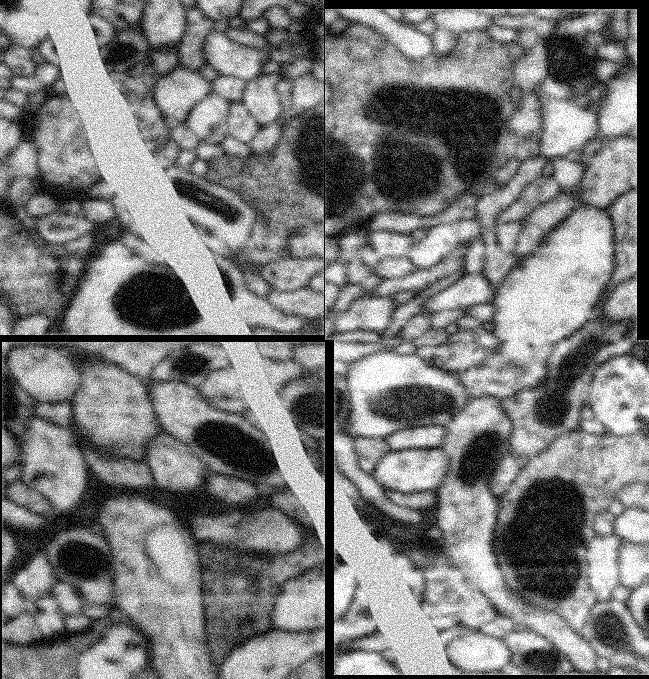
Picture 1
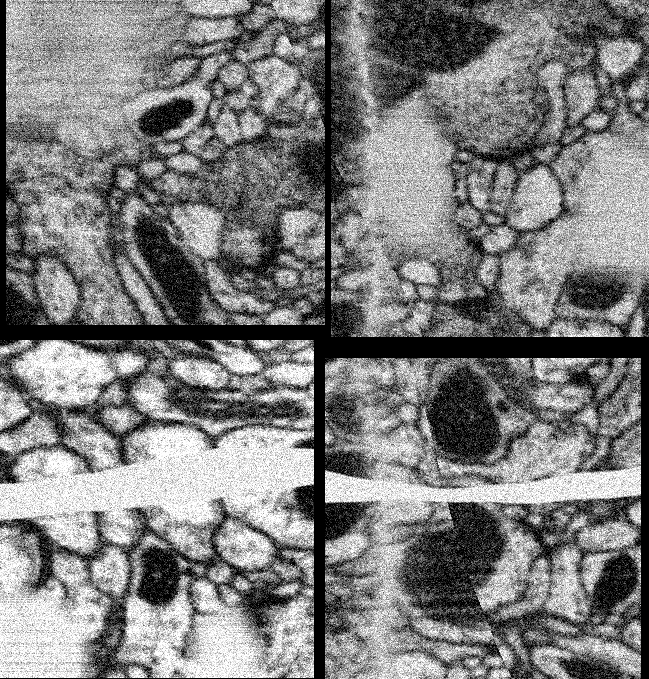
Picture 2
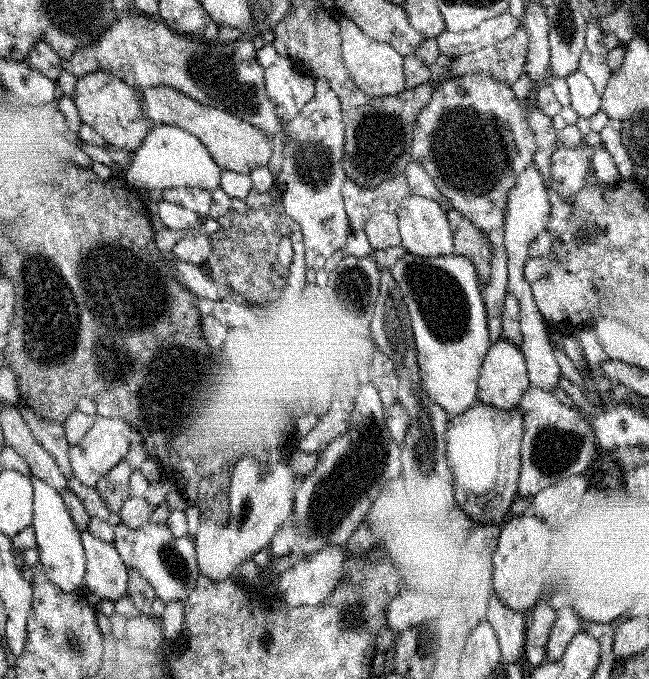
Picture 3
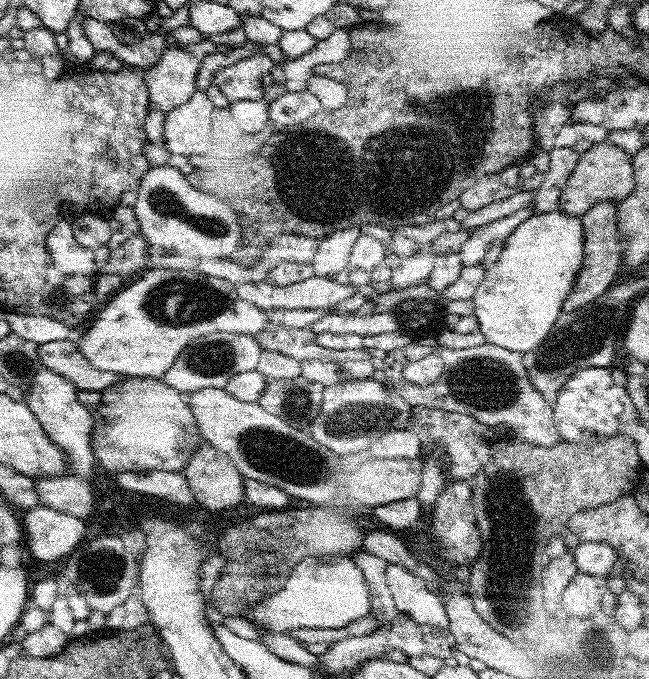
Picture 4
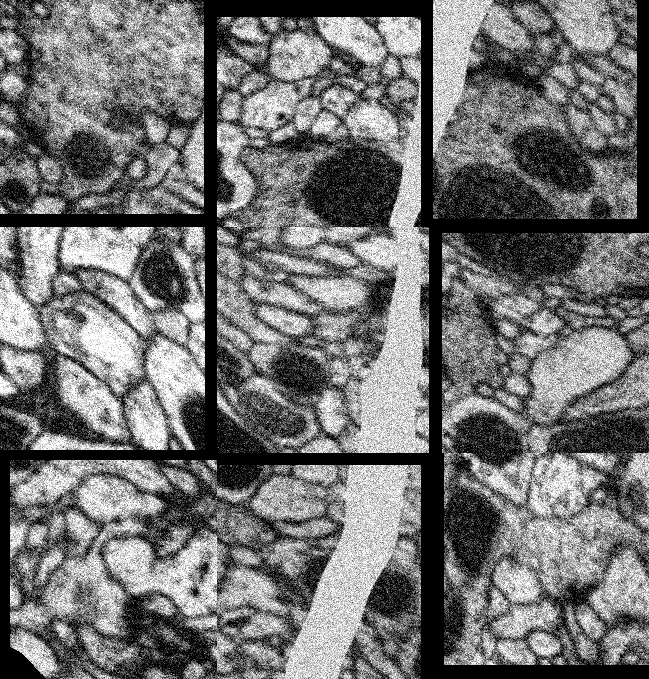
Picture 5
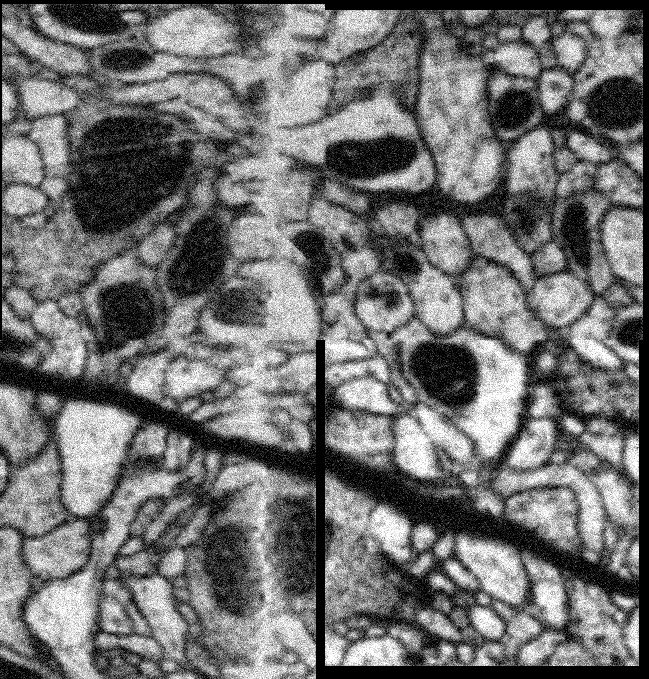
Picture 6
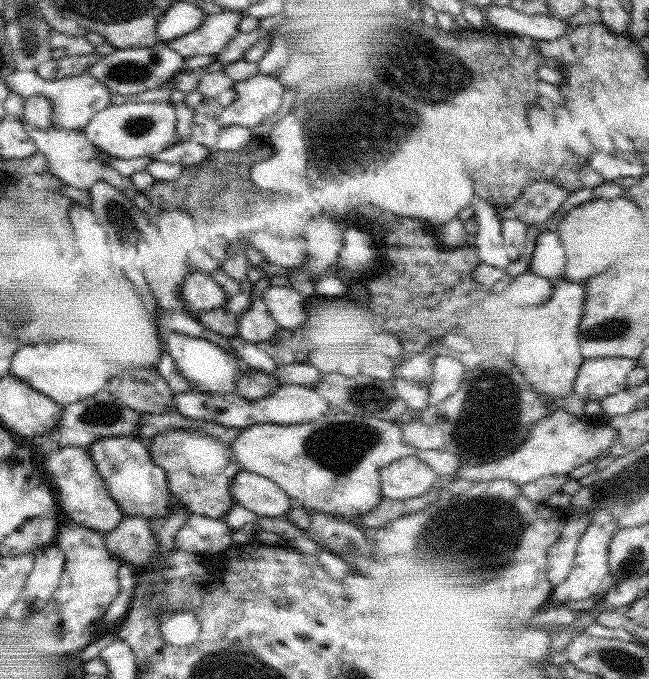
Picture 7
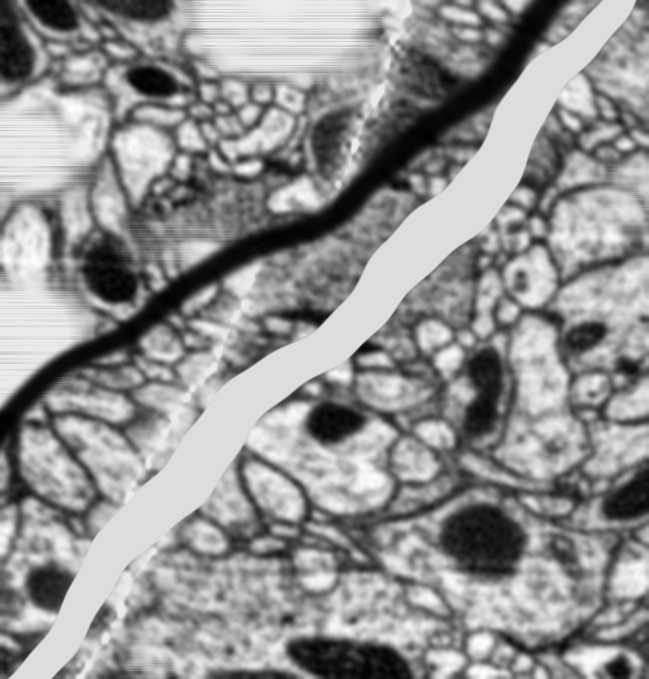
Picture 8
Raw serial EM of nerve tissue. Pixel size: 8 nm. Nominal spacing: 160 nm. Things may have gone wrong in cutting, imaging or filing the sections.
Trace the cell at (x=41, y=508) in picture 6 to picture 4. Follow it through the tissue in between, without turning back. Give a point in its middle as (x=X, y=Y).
(x=601, y=234)

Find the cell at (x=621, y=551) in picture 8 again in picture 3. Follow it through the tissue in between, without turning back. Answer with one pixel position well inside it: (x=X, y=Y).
(x=452, y=44)

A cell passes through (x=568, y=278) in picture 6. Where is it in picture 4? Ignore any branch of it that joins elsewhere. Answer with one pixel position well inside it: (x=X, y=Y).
(x=61, y=357)

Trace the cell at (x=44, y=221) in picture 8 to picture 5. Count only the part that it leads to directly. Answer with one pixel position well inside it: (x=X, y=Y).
(x=39, y=237)

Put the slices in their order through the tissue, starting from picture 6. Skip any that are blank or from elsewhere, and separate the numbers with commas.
6, 1, 4, 5, 3, 2, 7, 8

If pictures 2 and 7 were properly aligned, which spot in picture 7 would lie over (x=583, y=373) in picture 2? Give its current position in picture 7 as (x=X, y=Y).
(x=623, y=385)

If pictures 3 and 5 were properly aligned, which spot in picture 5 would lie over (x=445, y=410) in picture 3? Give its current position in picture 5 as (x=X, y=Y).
(x=160, y=364)

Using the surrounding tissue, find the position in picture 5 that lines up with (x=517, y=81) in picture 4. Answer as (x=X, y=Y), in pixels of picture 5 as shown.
(x=626, y=210)

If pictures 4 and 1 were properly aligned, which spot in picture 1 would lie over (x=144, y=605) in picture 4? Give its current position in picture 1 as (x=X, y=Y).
(x=130, y=611)

